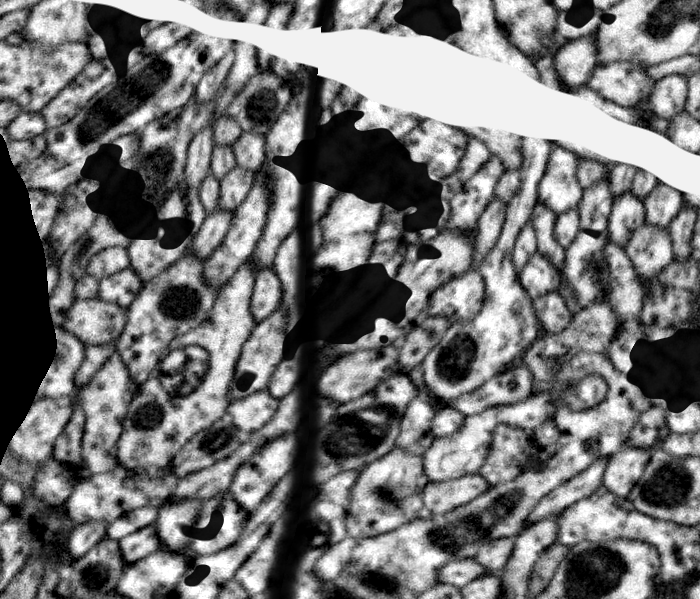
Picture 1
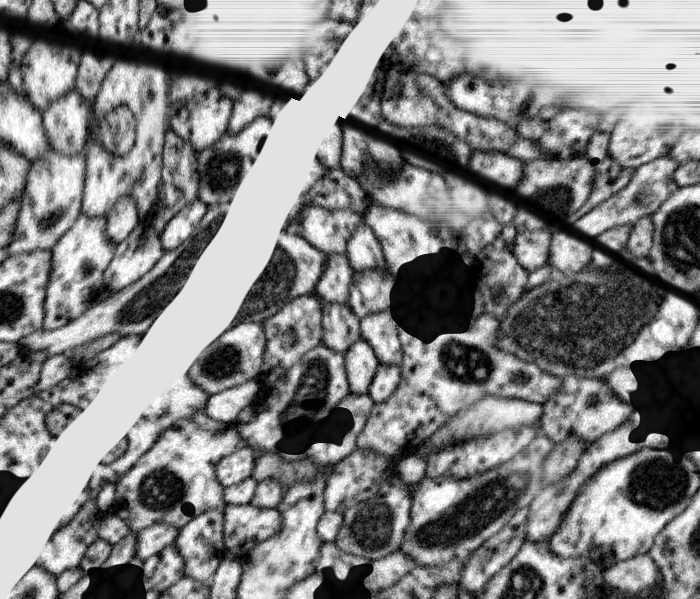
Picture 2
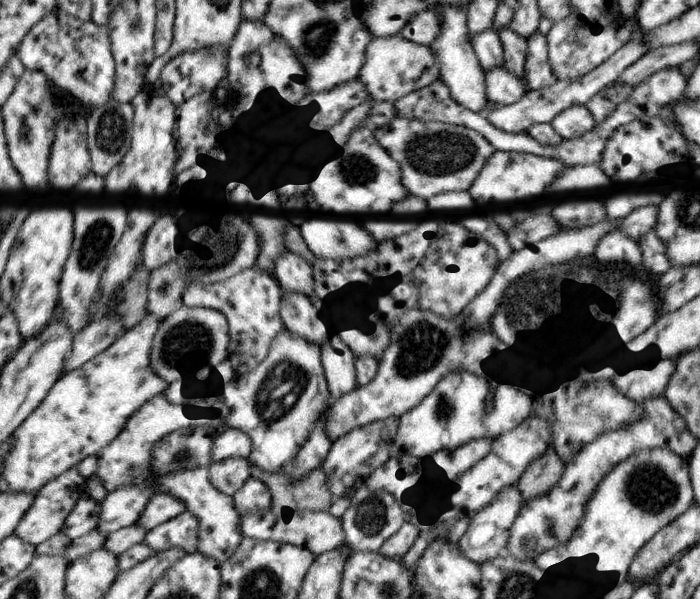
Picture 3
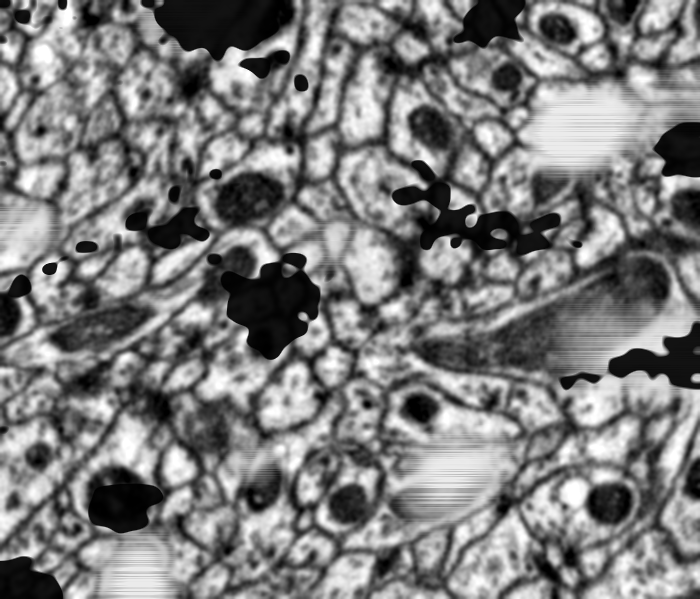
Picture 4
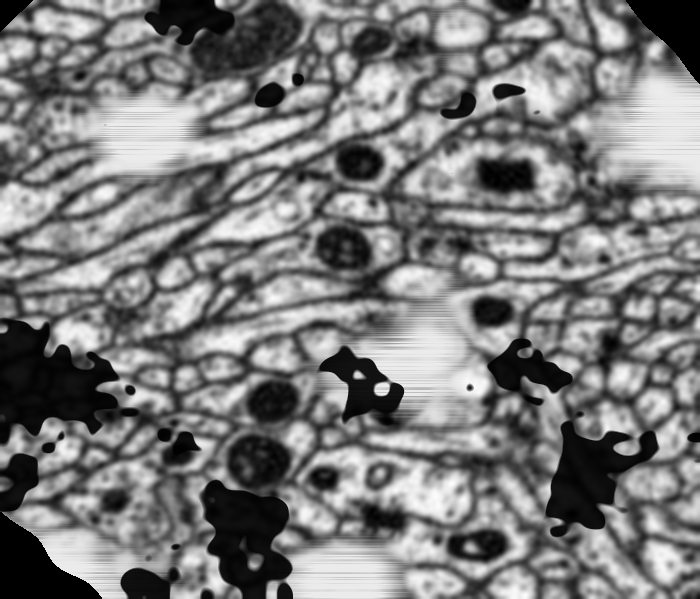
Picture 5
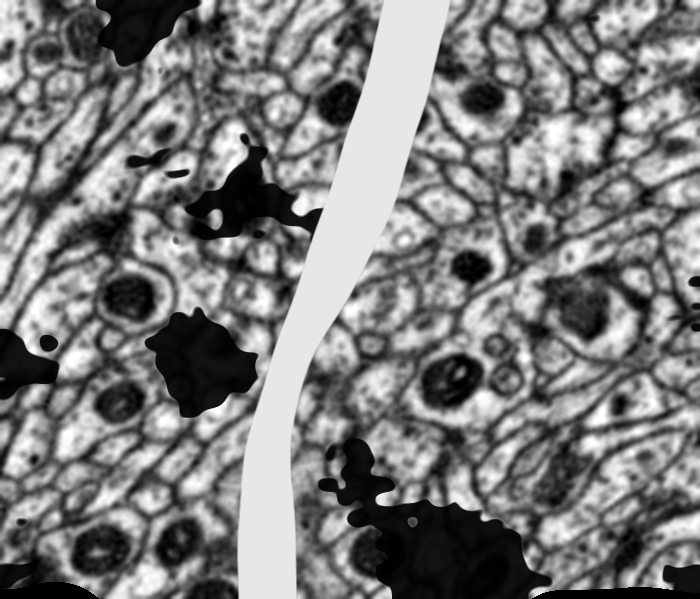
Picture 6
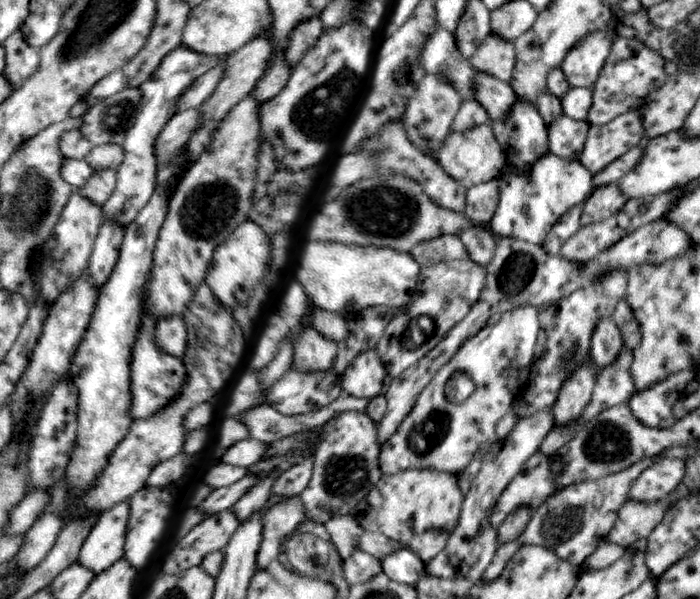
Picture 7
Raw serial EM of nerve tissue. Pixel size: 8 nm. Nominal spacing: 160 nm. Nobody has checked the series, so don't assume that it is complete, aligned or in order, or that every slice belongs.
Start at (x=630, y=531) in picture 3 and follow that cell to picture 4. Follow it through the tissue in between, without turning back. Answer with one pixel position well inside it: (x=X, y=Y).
(x=574, y=508)

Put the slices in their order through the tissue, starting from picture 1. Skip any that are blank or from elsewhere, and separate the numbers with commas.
1, 5, 7, 6, 3, 2, 4

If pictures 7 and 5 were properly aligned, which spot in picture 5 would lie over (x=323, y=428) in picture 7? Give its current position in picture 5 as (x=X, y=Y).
(x=283, y=394)

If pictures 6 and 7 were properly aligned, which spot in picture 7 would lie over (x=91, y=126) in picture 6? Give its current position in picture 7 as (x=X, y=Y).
(x=127, y=200)

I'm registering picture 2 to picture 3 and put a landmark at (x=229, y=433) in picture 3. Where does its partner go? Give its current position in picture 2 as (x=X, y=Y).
(x=249, y=453)

